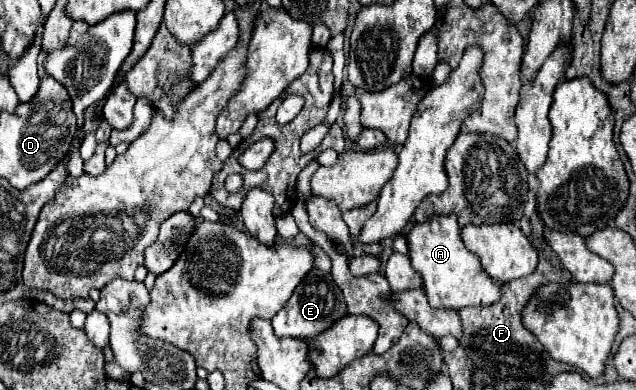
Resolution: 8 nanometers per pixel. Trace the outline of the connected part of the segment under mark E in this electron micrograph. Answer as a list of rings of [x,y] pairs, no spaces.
[[[312,268],[312,272],[308,272],[308,276],[298,284],[292,298],[272,318],[272,328],[274,328],[276,336],[280,336],[280,338],[304,340],[304,338],[318,336],[320,332],[326,332],[334,322],[338,322],[346,314],[348,314],[348,306],[346,306],[344,294],[340,292],[340,288],[336,288],[332,274]]]

